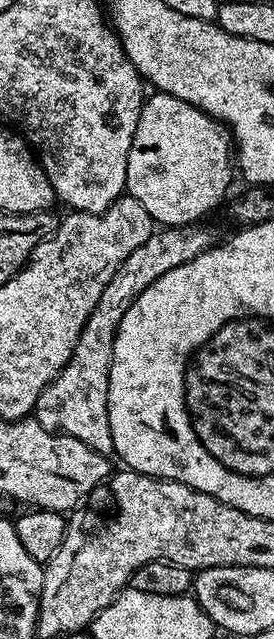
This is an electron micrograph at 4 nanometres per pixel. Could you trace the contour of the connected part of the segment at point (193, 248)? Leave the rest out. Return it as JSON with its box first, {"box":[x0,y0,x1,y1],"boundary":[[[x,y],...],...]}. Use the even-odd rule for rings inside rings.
{"box":[35,225,215,457],"boundary":[[[205,225],[154,230],[153,235],[147,237],[147,241],[143,241],[143,245],[139,245],[139,249],[135,249],[135,253],[131,253],[131,257],[127,257],[127,261],[123,261],[123,265],[119,265],[115,277],[111,277],[107,289],[103,289],[103,297],[99,297],[99,305],[95,305],[91,317],[87,317],[87,325],[83,325],[83,333],[71,353],[67,365],[53,378],[52,383],[45,386],[39,397],[35,408],[35,418],[39,421],[39,425],[43,425],[43,429],[55,431],[59,435],[75,437],[79,441],[83,441],[83,445],[95,449],[106,457],[114,454],[111,421],[109,420],[109,370],[113,360],[113,342],[117,336],[117,326],[123,313],[127,313],[127,309],[133,303],[133,298],[144,287],[151,285],[163,273],[191,261],[199,253],[208,251],[210,247],[214,246],[215,238],[213,239],[212,233],[201,226]]]}

